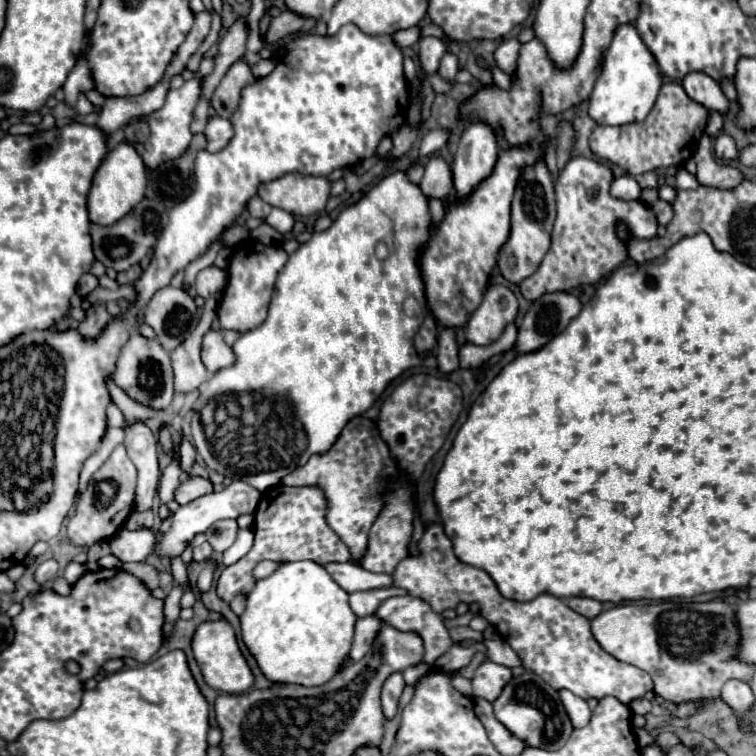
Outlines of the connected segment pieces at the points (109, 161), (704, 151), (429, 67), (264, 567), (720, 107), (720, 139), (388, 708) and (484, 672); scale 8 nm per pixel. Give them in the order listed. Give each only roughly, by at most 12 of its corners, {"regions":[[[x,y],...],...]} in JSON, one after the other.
{"regions":[[[122,141],[88,193],[90,221],[112,225],[144,199],[146,167]],[[706,133],[692,159],[702,185],[732,189],[738,169],[716,163]],[[436,37],[420,39],[422,75],[440,67],[446,45]],[[260,561],[252,575],[256,579],[272,575],[280,563]],[[688,73],[682,87],[706,109],[728,111],[720,85],[706,73]],[[718,135],[714,155],[718,159],[736,159],[734,139]],[[402,673],[382,685],[382,711],[392,719],[404,689]],[[484,659],[472,693],[492,703],[510,679],[508,667]]]}

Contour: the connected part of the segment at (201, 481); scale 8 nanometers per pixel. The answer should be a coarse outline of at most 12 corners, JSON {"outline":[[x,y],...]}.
{"outline":[[204,477],[184,479],[174,499],[186,505],[212,493],[212,481]]}

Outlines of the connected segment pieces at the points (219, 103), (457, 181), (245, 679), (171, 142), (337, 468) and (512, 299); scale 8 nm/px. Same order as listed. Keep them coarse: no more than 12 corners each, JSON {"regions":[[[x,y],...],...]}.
{"regions":[[[248,63],[228,69],[210,99],[220,117],[238,107],[242,87],[254,81]],[[468,123],[452,163],[460,199],[492,173],[498,137]],[[204,621],[192,639],[206,683],[246,693],[254,673],[234,629]],[[200,79],[168,91],[148,117],[142,159],[148,169],[174,161],[192,139],[188,125]],[[354,417],[282,479],[320,487],[354,563],[400,477],[378,425]],[[492,285],[472,313],[466,341],[494,343],[518,313],[506,285]]]}

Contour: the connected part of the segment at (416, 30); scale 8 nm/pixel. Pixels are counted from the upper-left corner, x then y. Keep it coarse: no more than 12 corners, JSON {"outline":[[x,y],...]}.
{"outline":[[420,27],[392,35],[396,45],[412,47],[420,39]]}

